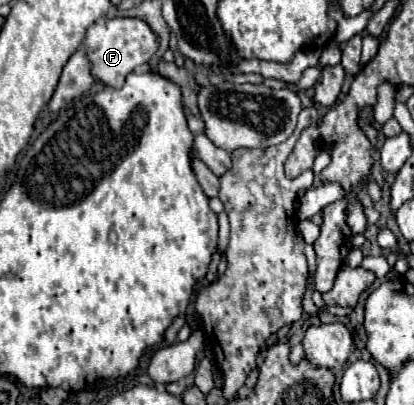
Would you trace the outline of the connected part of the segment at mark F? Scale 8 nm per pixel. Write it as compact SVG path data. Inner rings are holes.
M112 18L96 22L88 26L84 36L84 52L90 60L90 72L94 80L112 88L122 88L126 74L130 74L136 66L146 64L154 56L156 48L158 36L140 18Z

